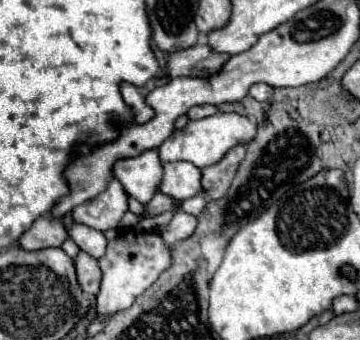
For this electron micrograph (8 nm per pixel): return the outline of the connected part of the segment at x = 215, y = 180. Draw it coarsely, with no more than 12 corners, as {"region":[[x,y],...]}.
{"region":[[234,145],[218,163],[202,169],[202,189],[224,197],[244,145]]}

